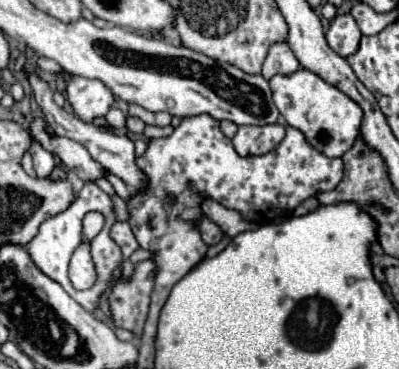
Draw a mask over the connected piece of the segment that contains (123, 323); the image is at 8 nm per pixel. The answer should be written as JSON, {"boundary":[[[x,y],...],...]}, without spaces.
{"boundary":[[[144,260],[136,264],[132,280],[120,280],[112,288],[108,300],[116,328],[132,330],[136,336],[142,334],[148,316],[150,294],[154,288],[154,276],[156,276],[154,260]]]}

